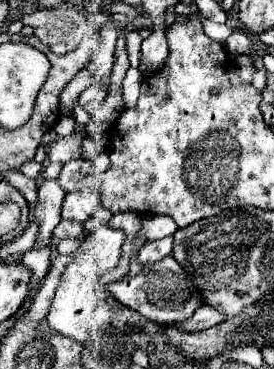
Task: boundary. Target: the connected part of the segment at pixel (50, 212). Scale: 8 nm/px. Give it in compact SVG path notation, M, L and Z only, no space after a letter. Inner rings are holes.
M55 178L45 180L39 186L39 200L37 200L35 212L33 212L33 218L39 220L37 242L43 242L43 244L51 242L51 232L57 226L57 222L61 220L63 200L65 200L65 190L61 188L61 184Z

